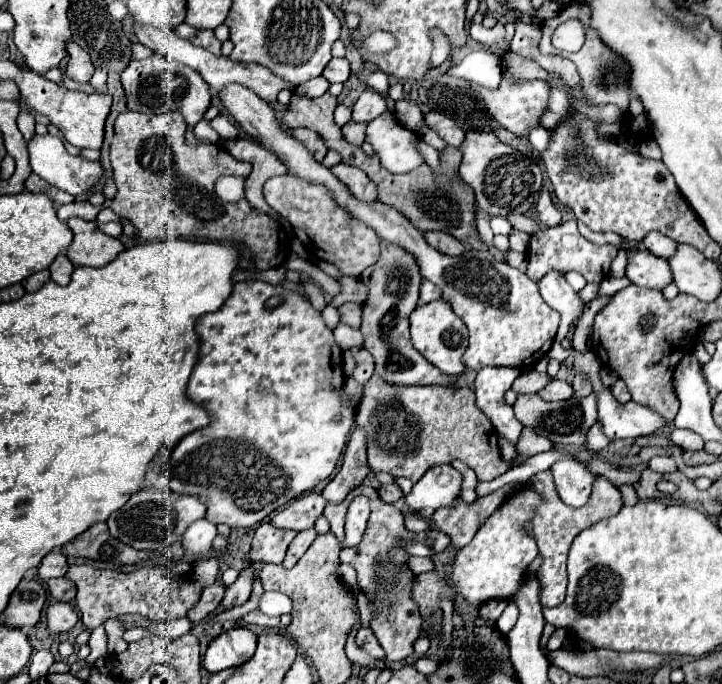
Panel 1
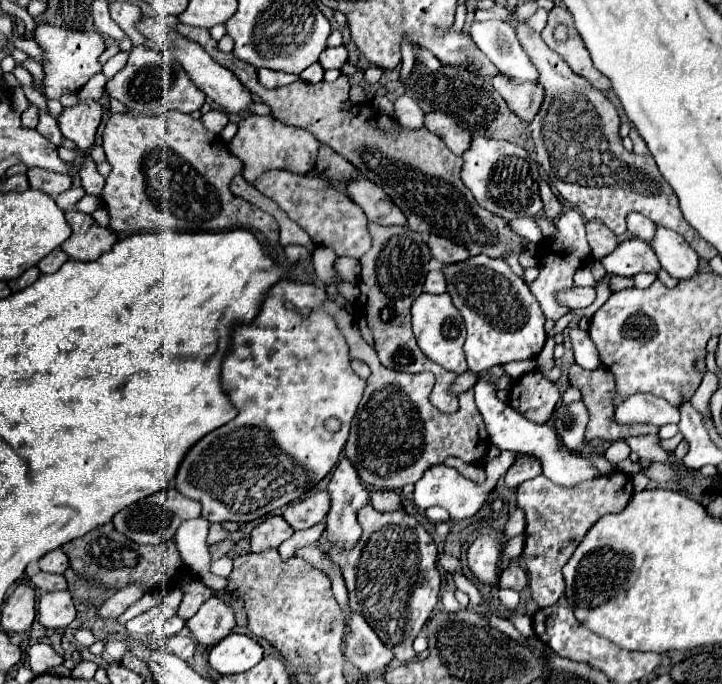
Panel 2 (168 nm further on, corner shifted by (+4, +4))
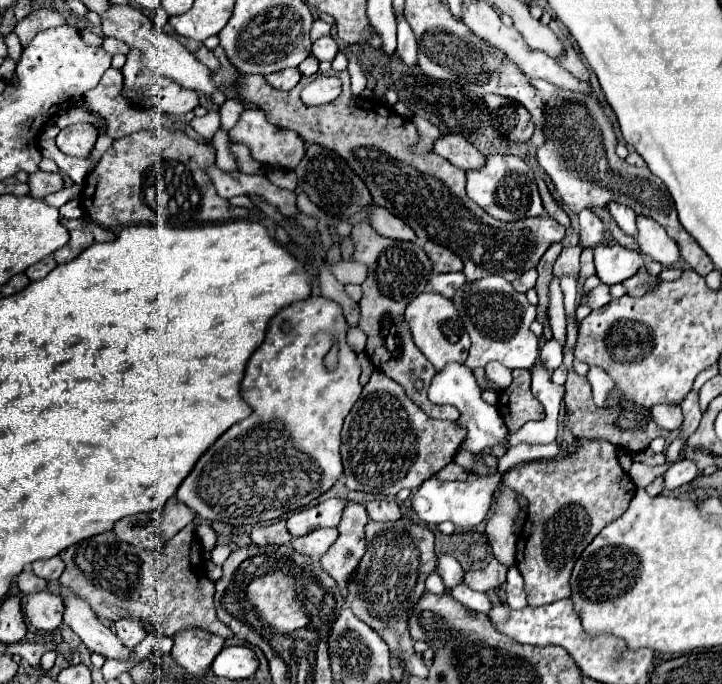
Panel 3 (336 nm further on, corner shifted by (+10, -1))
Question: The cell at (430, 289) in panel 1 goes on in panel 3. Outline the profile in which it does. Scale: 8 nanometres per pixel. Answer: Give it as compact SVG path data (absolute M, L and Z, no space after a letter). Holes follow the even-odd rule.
M448 272L448 274L432 274L430 288L446 298L452 298L460 286L466 284L466 276L462 272Z

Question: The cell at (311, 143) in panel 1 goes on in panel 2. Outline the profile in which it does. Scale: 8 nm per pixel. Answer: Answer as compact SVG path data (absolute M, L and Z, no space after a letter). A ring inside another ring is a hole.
M250 115L240 121L238 133L230 141L230 151L244 163L244 179L254 185L254 181L270 169L290 169L292 173L310 173L316 167L320 143L312 133L300 127L290 127L276 121L272 115Z

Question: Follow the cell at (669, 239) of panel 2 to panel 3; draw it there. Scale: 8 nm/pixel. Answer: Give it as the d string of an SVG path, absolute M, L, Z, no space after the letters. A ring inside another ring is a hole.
M638 216L636 226L638 226L636 242L638 242L642 254L660 262L664 268L674 266L680 260L676 242L666 234L666 230L656 220Z

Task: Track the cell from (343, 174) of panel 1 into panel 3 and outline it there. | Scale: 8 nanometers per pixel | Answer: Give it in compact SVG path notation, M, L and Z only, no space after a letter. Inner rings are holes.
M372 204L368 214L370 214L370 224L378 234L394 238L394 240L408 240L408 242L416 240L414 230L408 224L404 224L400 218L396 218L394 214L390 214L388 210Z

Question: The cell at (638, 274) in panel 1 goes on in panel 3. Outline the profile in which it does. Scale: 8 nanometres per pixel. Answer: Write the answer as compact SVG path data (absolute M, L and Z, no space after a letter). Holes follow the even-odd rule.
M598 244L594 248L596 276L604 284L618 284L634 276L640 266L644 266L644 256L636 250L628 250L618 244Z

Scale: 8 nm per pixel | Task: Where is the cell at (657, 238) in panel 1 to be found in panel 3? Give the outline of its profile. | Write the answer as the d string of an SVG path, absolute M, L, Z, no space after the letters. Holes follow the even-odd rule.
M610 202L608 204L610 212L612 212L612 218L616 220L616 224L630 236L636 236L636 214L632 208L628 206L620 206L618 202Z

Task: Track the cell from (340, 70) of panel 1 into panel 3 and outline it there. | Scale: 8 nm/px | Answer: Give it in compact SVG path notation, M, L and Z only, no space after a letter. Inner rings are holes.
M322 36L322 38L318 38L318 40L312 44L312 54L314 54L320 62L324 62L324 60L334 60L336 52L338 52L338 44L336 44L336 40L334 40L332 36Z

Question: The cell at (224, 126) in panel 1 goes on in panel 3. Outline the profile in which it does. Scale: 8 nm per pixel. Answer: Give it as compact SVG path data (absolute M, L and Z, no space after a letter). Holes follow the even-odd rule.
M208 112L206 116L202 116L202 118L194 118L192 122L190 122L190 126L200 134L200 136L204 136L204 138L212 138L214 136L214 132L220 128L220 114L218 112Z

